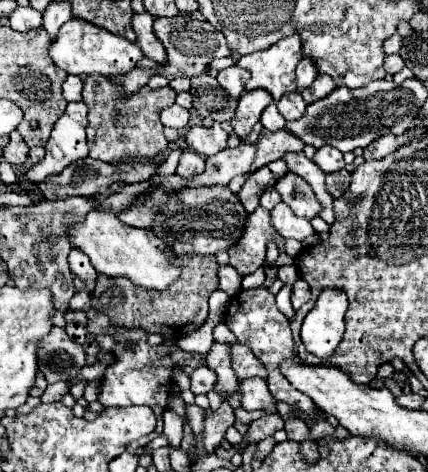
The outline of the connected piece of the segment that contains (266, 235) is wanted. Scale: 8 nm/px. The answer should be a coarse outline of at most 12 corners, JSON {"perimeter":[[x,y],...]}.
{"perimeter":[[257,208],[231,266],[247,276],[265,264],[267,242],[279,242],[271,214]]}

